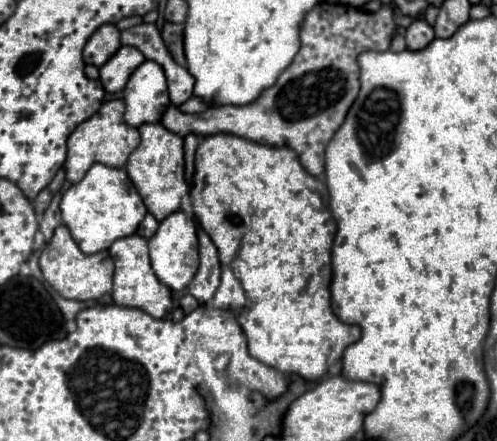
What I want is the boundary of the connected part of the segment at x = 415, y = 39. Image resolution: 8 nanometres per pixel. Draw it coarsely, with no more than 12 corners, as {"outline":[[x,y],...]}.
{"outline":[[422,19],[406,29],[406,45],[420,51],[434,41],[434,29]]}

